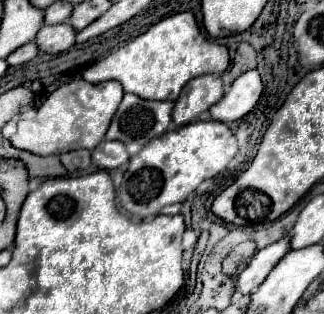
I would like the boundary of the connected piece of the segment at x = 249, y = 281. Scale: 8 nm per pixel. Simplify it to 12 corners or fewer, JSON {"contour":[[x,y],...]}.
{"contour":[[291,238],[259,250],[239,274],[237,292],[251,294],[291,250]]}

